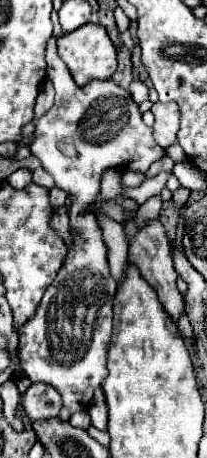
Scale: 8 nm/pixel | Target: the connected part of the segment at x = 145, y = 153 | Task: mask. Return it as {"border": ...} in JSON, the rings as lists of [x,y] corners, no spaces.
{"border":[[[51,38],[47,44],[45,60],[47,60],[47,78],[55,86],[55,104],[45,116],[35,120],[35,126],[37,126],[35,140],[29,144],[29,148],[41,160],[43,168],[55,178],[55,186],[69,192],[73,200],[69,208],[69,228],[71,228],[73,246],[57,278],[45,290],[35,316],[25,326],[21,326],[21,332],[19,332],[19,354],[21,356],[19,358],[21,358],[23,374],[31,378],[31,382],[47,382],[61,394],[63,410],[59,412],[59,420],[69,420],[69,416],[75,410],[87,408],[91,404],[95,388],[101,384],[101,380],[107,374],[105,362],[107,362],[107,344],[111,336],[111,318],[113,318],[111,300],[117,290],[117,284],[109,272],[107,246],[103,242],[101,228],[93,212],[95,200],[99,196],[101,176],[109,168],[132,168],[137,172],[147,172],[155,160],[163,158],[163,148],[159,148],[157,142],[153,140],[153,130],[143,124],[139,106],[133,102],[129,92],[123,90],[117,82],[93,80],[85,86],[77,86],[65,62],[59,60],[55,38]]]}

